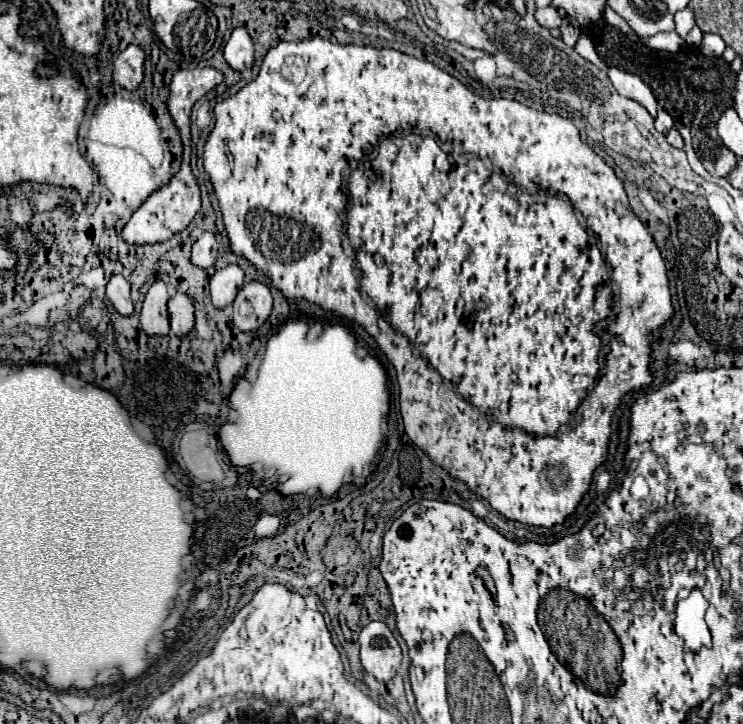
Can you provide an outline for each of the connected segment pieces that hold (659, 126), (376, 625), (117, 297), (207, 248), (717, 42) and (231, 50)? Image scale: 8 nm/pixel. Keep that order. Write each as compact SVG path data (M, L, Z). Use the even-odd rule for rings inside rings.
M658 110L658 116L656 116L656 122L654 122L654 126L656 126L656 130L660 132L660 134L668 134L668 130L672 128L672 116L666 112L666 110Z
M370 622L360 632L360 662L376 680L390 680L402 660L402 650L384 622Z
M116 274L108 280L106 296L110 298L110 302L112 302L112 306L116 308L118 314L130 316L134 312L134 304L132 304L132 298L130 298L130 282L122 274Z
M204 232L192 246L192 262L200 268L210 268L218 258L218 240L214 232Z
M706 34L704 40L702 40L700 50L708 58L720 58L722 52L726 50L726 44L724 44L724 40L718 34Z
M234 28L230 40L224 46L224 58L238 72L250 70L254 66L254 44L244 28Z

